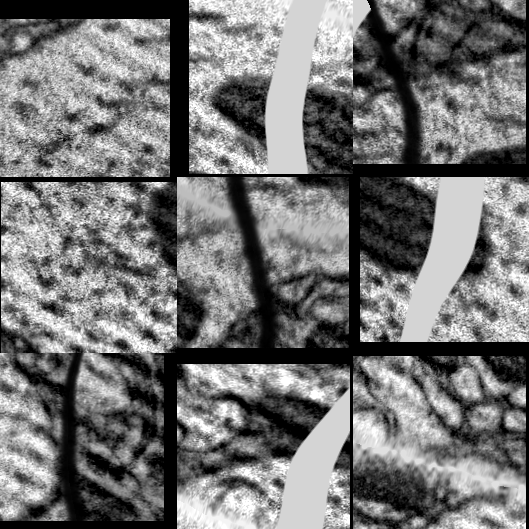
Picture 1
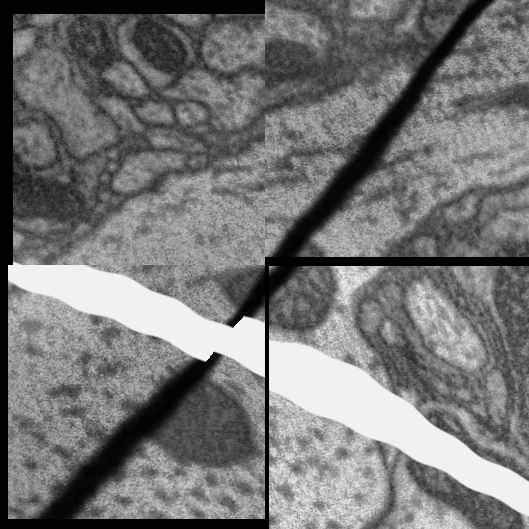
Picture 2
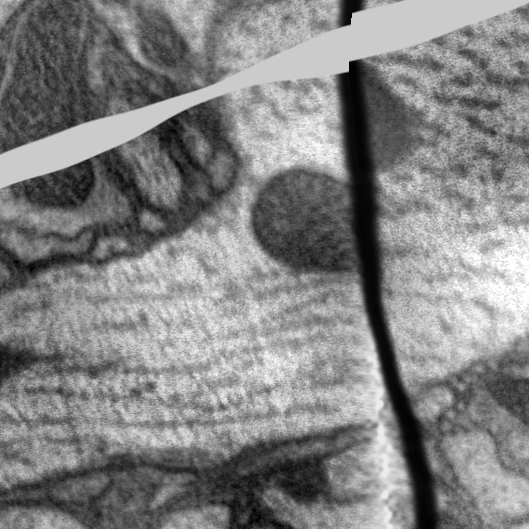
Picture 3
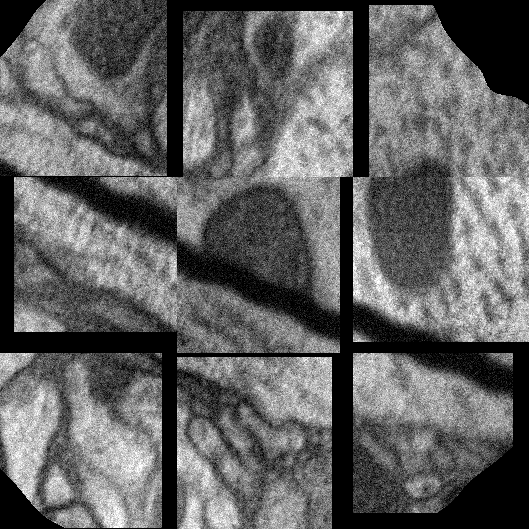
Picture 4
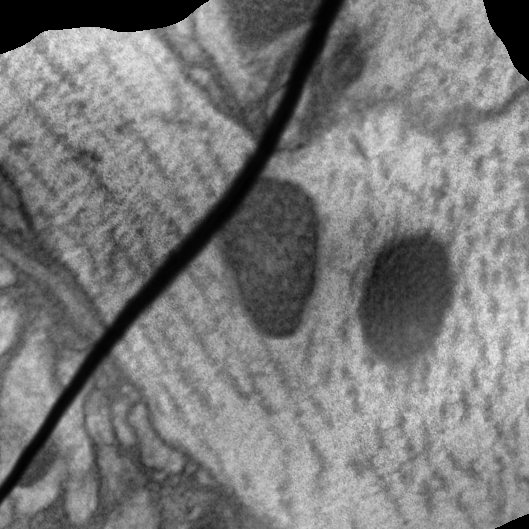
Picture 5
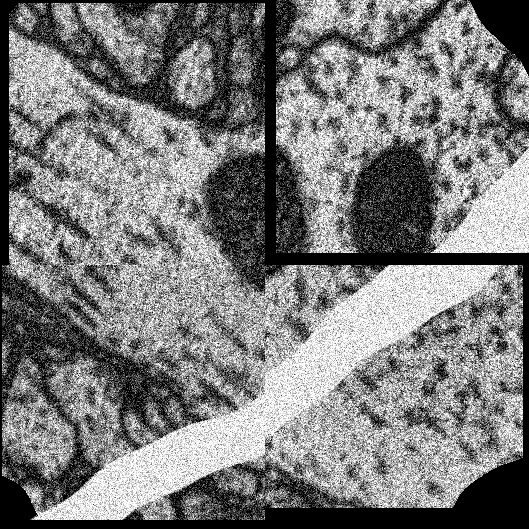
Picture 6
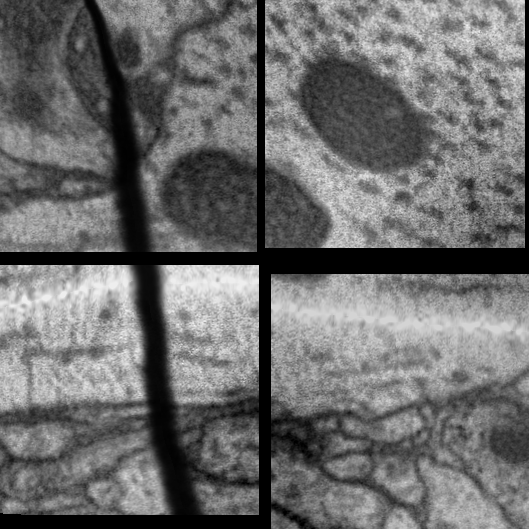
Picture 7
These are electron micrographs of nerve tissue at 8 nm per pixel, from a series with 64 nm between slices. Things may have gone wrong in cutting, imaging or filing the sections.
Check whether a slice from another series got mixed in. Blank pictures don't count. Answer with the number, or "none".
none

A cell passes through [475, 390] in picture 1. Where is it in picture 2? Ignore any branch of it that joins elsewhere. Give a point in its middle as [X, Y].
[127, 79]

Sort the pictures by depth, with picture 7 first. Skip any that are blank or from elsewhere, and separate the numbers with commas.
7, 6, 5, 4, 3, 2, 1

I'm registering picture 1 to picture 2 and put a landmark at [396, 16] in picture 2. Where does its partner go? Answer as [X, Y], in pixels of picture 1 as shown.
[395, 28]

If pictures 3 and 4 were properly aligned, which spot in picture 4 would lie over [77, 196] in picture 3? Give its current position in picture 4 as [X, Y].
[106, 70]

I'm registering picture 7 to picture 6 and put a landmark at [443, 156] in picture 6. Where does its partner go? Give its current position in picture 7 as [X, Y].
[358, 40]

